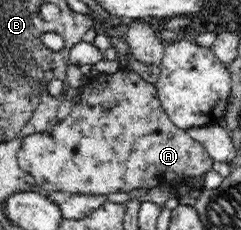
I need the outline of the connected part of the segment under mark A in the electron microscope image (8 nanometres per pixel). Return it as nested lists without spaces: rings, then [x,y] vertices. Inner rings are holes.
[[[128,68],[114,74],[100,76],[100,82],[85,85],[82,99],[71,113],[58,121],[49,131],[26,136],[19,147],[18,164],[36,179],[36,187],[46,193],[71,192],[104,194],[130,192],[134,188],[178,187],[185,176],[202,178],[212,169],[213,160],[205,148],[188,131],[178,128],[161,106],[156,86],[147,83]]]

